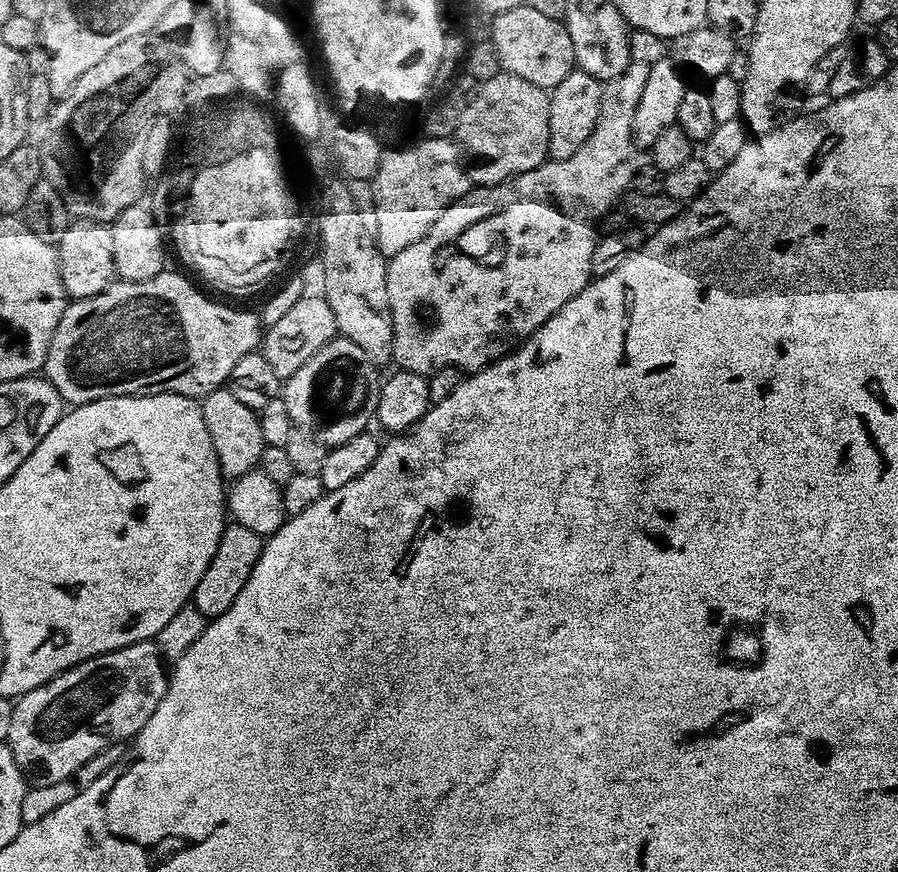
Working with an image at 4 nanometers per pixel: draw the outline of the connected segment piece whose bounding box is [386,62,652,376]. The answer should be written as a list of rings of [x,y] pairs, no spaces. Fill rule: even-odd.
[[[629,62],[626,70],[614,79],[607,81],[602,87],[602,102],[598,106],[598,122],[594,122],[594,130],[582,146],[578,146],[578,154],[565,160],[547,159],[534,170],[526,174],[518,174],[501,184],[491,186],[476,186],[469,190],[460,200],[456,200],[441,216],[434,226],[418,242],[410,242],[406,250],[394,254],[387,261],[386,298],[388,299],[388,316],[392,319],[392,359],[391,363],[397,369],[405,372],[417,372],[423,376],[438,371],[439,368],[458,368],[461,373],[471,374],[481,372],[487,364],[501,360],[515,348],[520,347],[528,337],[532,336],[551,316],[556,313],[574,294],[586,287],[592,275],[592,255],[598,239],[598,225],[609,212],[621,203],[622,197],[632,187],[632,176],[638,167],[636,141],[632,139],[634,130],[634,114],[638,111],[638,101],[642,98],[642,90],[646,87],[646,78],[650,78],[650,64]]]

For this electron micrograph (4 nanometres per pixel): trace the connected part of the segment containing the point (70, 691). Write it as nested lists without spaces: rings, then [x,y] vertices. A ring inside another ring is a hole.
[[[143,640],[75,664],[73,668],[58,673],[50,682],[19,697],[14,703],[14,719],[10,721],[10,734],[6,743],[25,781],[38,786],[62,782],[62,778],[70,778],[78,766],[90,762],[90,758],[94,758],[94,754],[103,748],[109,748],[111,744],[123,745],[136,737],[142,726],[146,726],[150,714],[158,710],[158,702],[162,702],[166,694],[170,672],[164,667],[166,661],[155,642]]]

